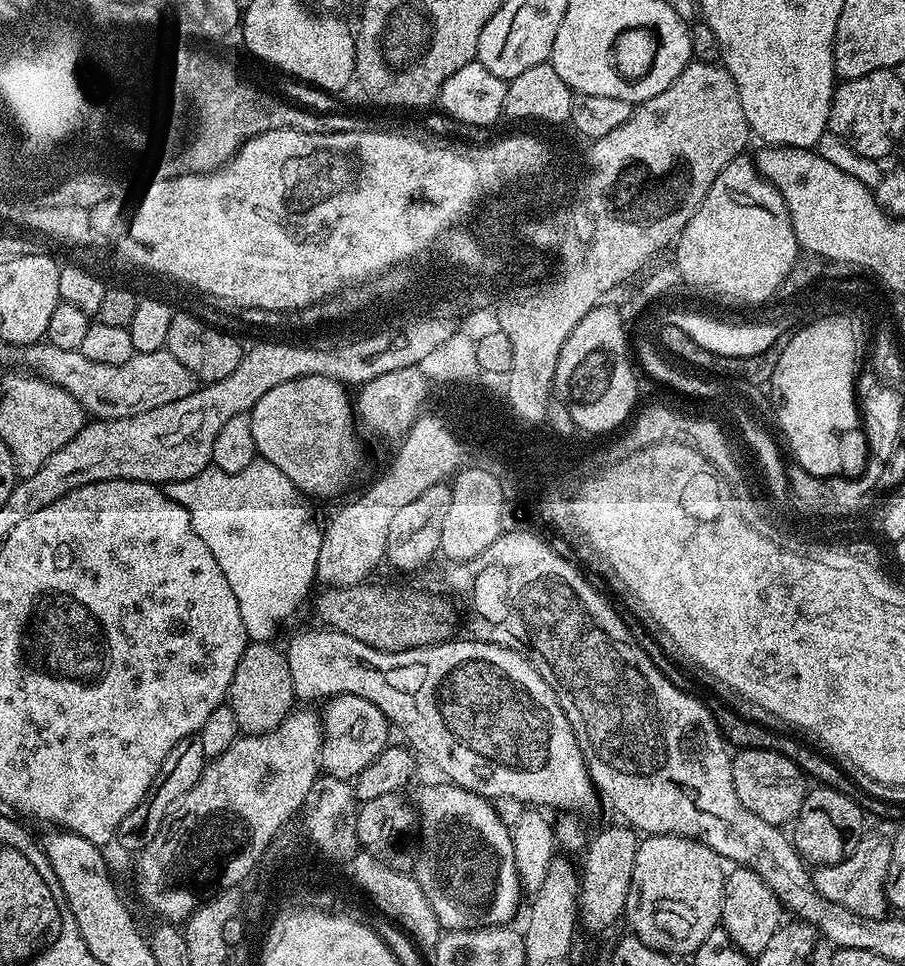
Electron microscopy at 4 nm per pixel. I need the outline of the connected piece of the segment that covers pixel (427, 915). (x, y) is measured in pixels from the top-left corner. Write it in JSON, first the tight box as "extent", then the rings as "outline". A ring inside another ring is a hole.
{"extent":[350,850,442,950],"outline":[[[363,850],[357,851],[350,863],[350,876],[360,883],[360,888],[376,903],[376,908],[383,917],[398,919],[404,926],[415,924],[412,937],[417,948],[421,950],[435,949],[440,941],[442,929],[430,902],[426,902],[426,894],[422,894],[422,886],[418,886],[415,876],[407,871],[399,872],[388,864],[383,864],[379,855]]]}

